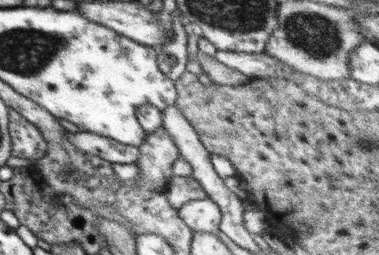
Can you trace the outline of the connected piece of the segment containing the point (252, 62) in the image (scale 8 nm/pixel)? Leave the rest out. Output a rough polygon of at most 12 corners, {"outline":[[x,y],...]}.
{"outline":[[216,50],[220,63],[252,77],[282,75],[288,65],[266,53]]}

